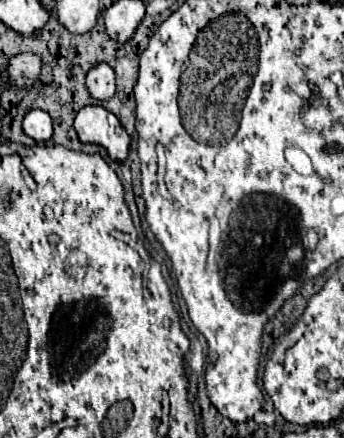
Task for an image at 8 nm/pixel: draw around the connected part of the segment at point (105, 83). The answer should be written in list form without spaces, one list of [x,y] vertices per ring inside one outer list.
[[[100,63],[96,67],[92,67],[86,75],[86,87],[90,91],[90,95],[98,101],[106,101],[114,97],[116,85],[114,85],[114,71],[110,65]]]

